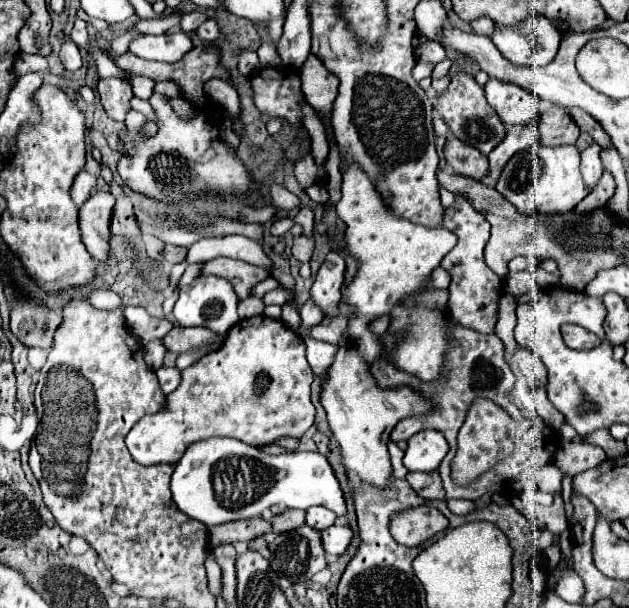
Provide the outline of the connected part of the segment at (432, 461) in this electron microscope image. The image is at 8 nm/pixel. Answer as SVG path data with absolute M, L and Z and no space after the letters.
M439 431L415 433L407 443L403 465L409 471L435 471L449 451L449 443Z

